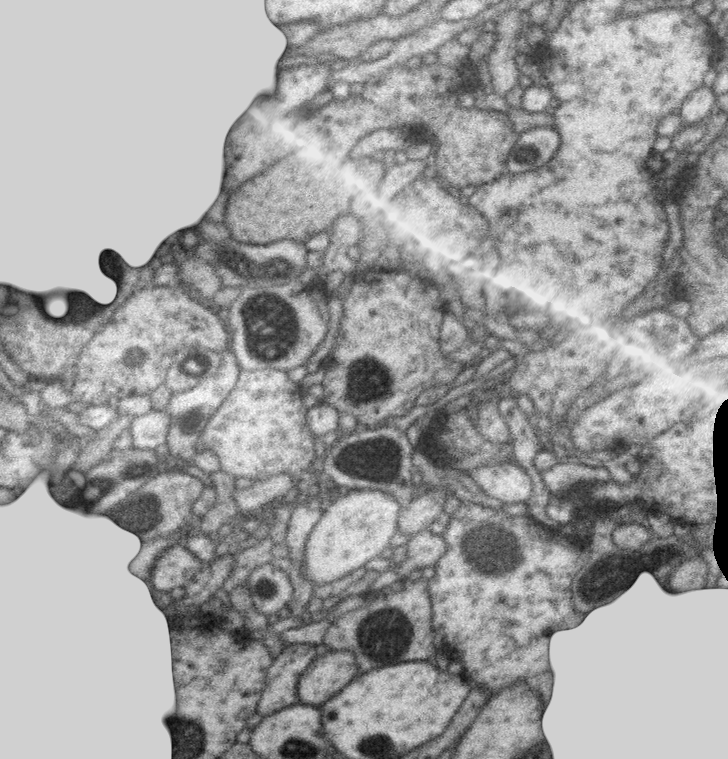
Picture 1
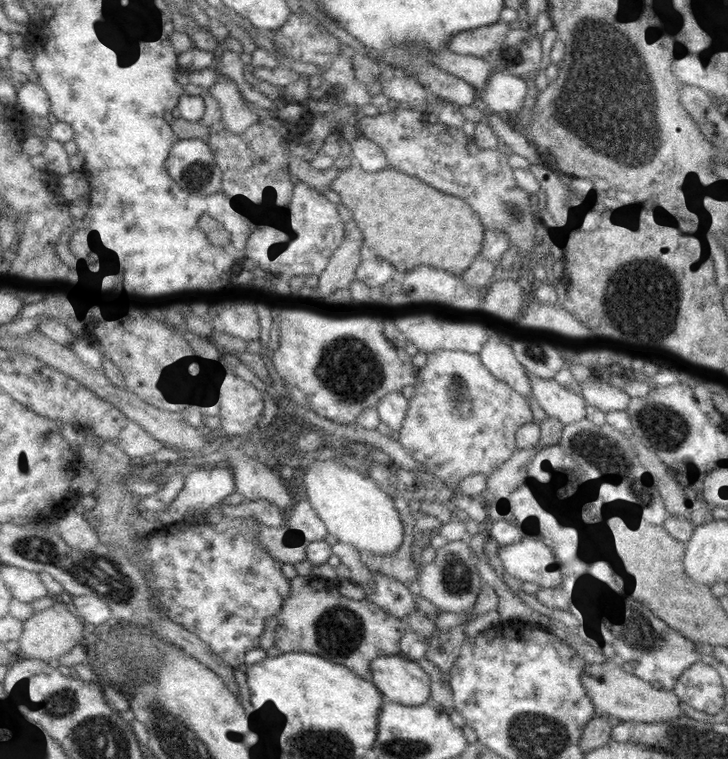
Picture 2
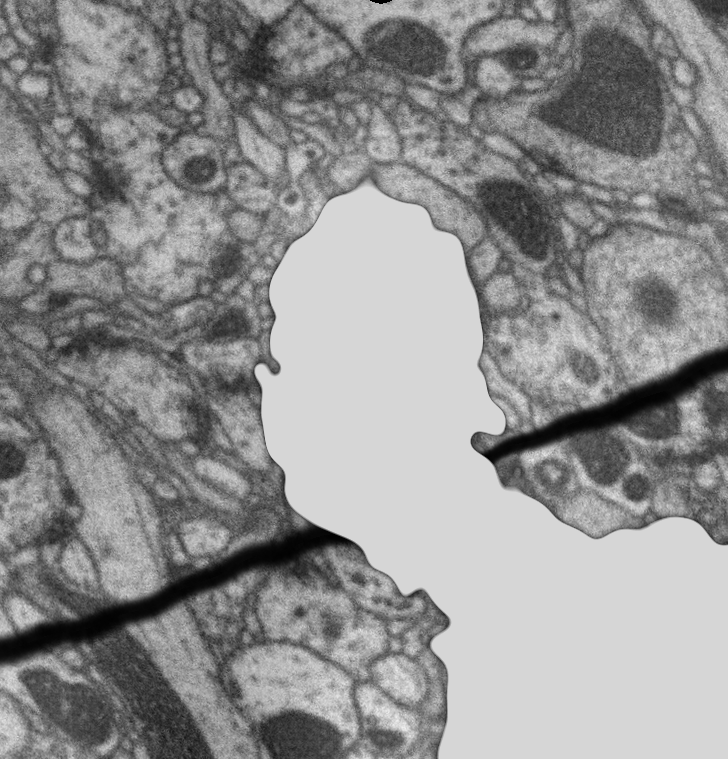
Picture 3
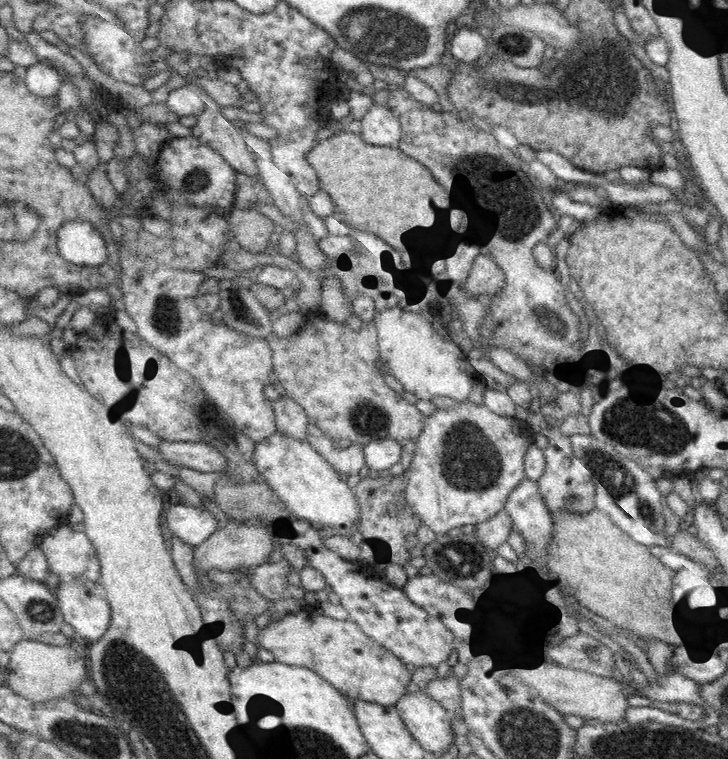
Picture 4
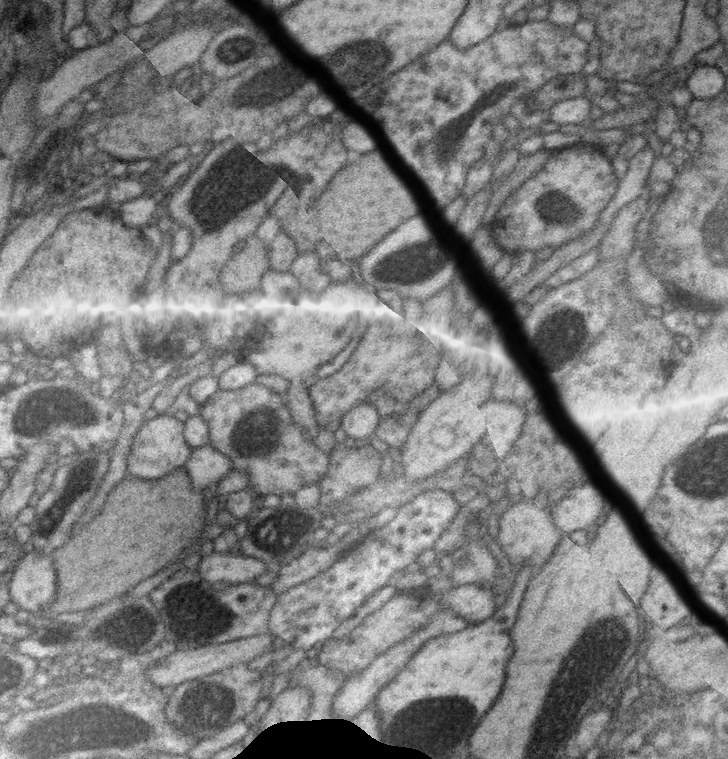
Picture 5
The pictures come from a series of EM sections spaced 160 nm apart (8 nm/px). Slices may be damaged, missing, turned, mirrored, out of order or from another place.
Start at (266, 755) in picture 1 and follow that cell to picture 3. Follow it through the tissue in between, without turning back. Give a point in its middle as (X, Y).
(385, 728)

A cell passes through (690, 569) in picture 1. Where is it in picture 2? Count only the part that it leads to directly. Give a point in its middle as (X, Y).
(27, 585)

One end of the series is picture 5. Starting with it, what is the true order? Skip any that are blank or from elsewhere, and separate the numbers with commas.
5, 4, 3, 2, 1

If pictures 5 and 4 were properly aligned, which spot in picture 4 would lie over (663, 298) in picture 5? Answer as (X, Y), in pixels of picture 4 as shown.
(80, 286)

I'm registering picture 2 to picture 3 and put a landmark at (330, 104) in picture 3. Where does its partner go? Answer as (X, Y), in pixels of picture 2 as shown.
(324, 114)

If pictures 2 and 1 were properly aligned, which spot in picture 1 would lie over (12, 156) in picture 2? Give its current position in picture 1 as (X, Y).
(723, 148)

